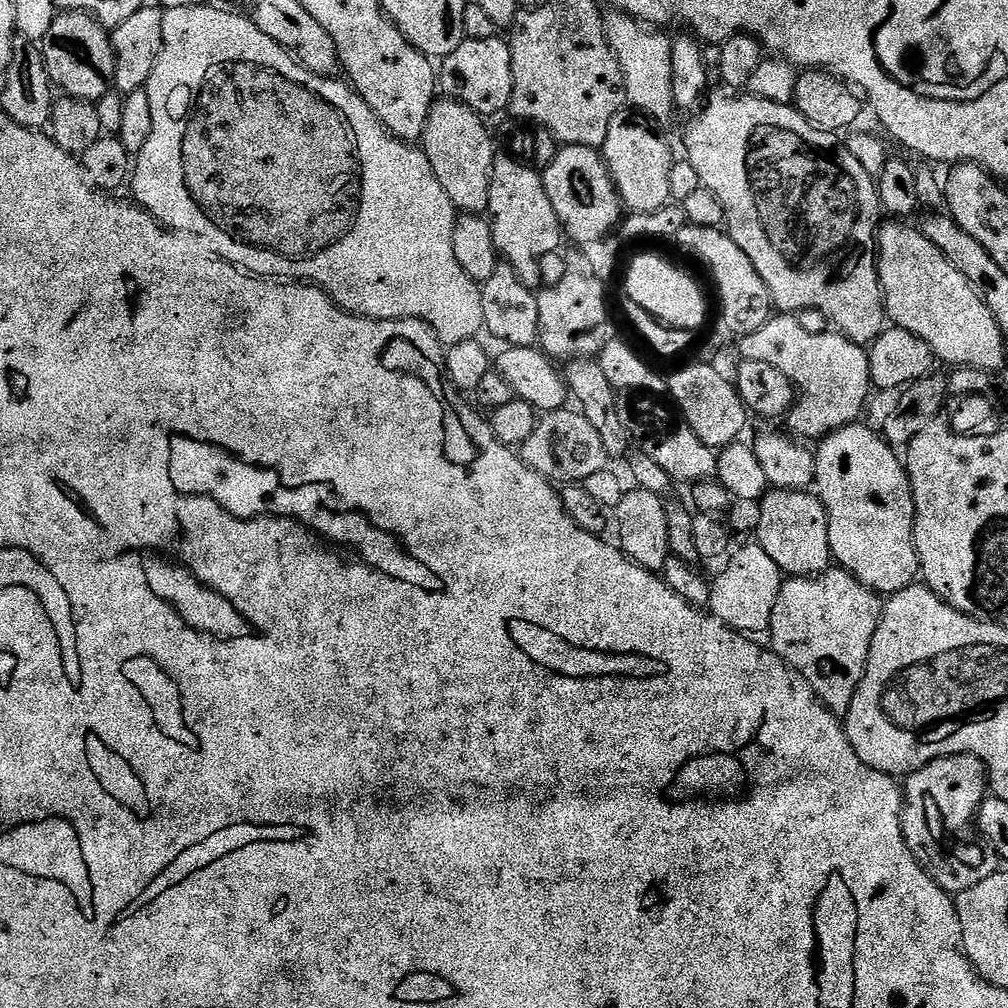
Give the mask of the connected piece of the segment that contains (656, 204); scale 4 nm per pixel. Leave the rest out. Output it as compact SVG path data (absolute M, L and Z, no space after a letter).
M621 110L614 114L610 122L610 130L606 134L606 142L602 149L604 162L608 172L620 193L623 207L632 212L659 212L669 207L670 170L674 163L672 148L651 128L649 117L635 110Z

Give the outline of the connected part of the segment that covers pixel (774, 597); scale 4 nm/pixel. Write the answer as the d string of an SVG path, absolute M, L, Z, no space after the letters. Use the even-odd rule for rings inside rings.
M751 543L738 549L736 553L733 551L727 557L728 565L717 574L716 581L711 581L711 592L706 603L707 611L711 615L722 621L727 628L741 634L769 631L778 608L778 594L785 582L785 577L774 558L770 558L766 550L762 550L760 543Z

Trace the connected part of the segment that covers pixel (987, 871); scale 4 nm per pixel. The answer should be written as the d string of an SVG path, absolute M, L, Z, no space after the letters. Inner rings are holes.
M943 756L931 760L903 781L904 810L900 813L900 825L906 846L936 885L949 894L959 894L978 886L978 882L990 878L1001 867L1000 857L989 844L978 838L975 826L976 811L986 799L989 788L988 773L984 771L983 762L976 756Z

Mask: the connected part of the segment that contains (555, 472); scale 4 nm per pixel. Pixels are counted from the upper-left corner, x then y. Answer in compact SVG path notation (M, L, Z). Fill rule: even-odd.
M562 407L557 412L543 413L536 421L534 434L530 434L530 438L526 438L522 445L524 463L556 486L580 484L590 478L590 474L605 471L610 463L608 451L606 446L602 446L598 430L594 430L594 426L586 422L583 412L568 411L567 407Z

